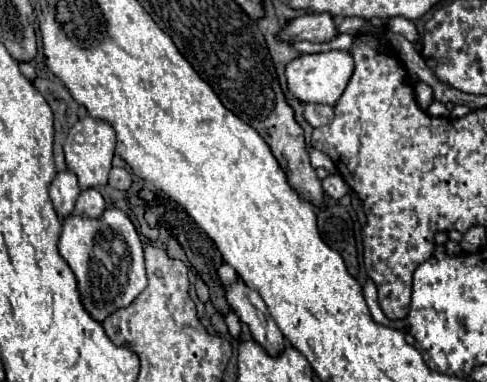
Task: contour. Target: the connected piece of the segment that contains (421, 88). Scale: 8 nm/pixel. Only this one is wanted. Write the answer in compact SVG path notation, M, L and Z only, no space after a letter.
M419 82L419 84L417 84L417 88L415 88L415 96L417 96L419 106L421 106L423 110L427 110L427 106L429 106L429 104L431 104L431 100L433 100L433 90L431 90L427 84Z

